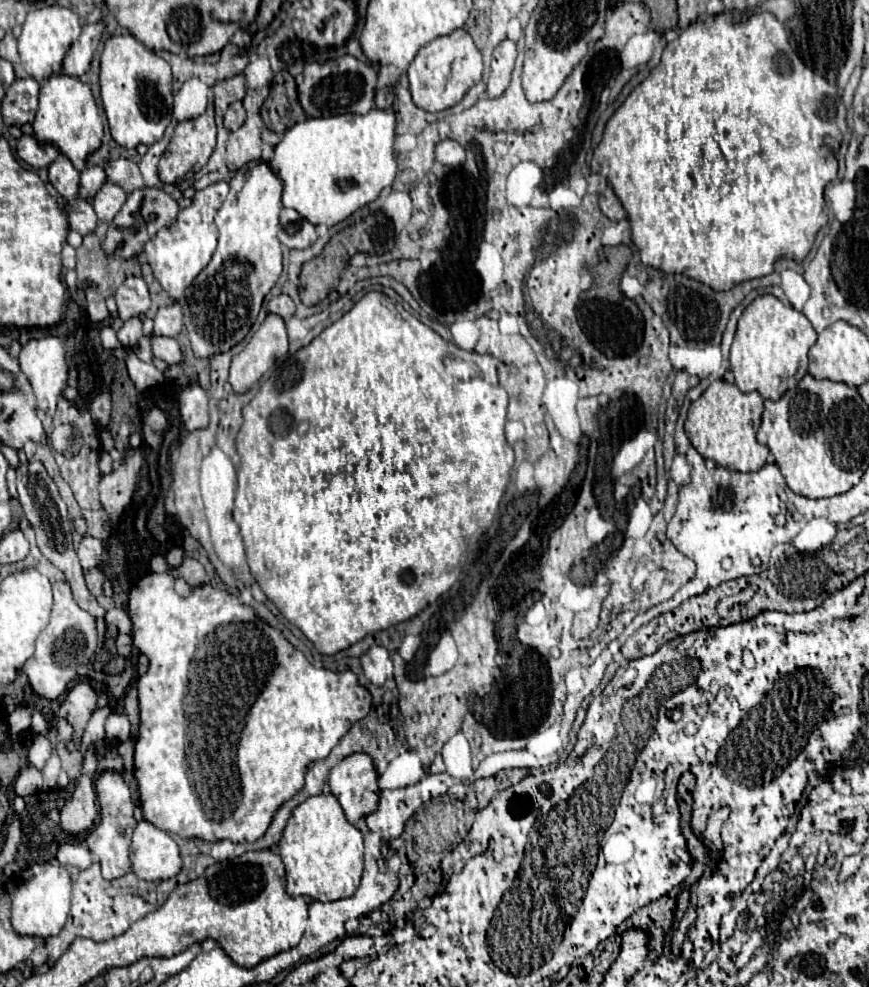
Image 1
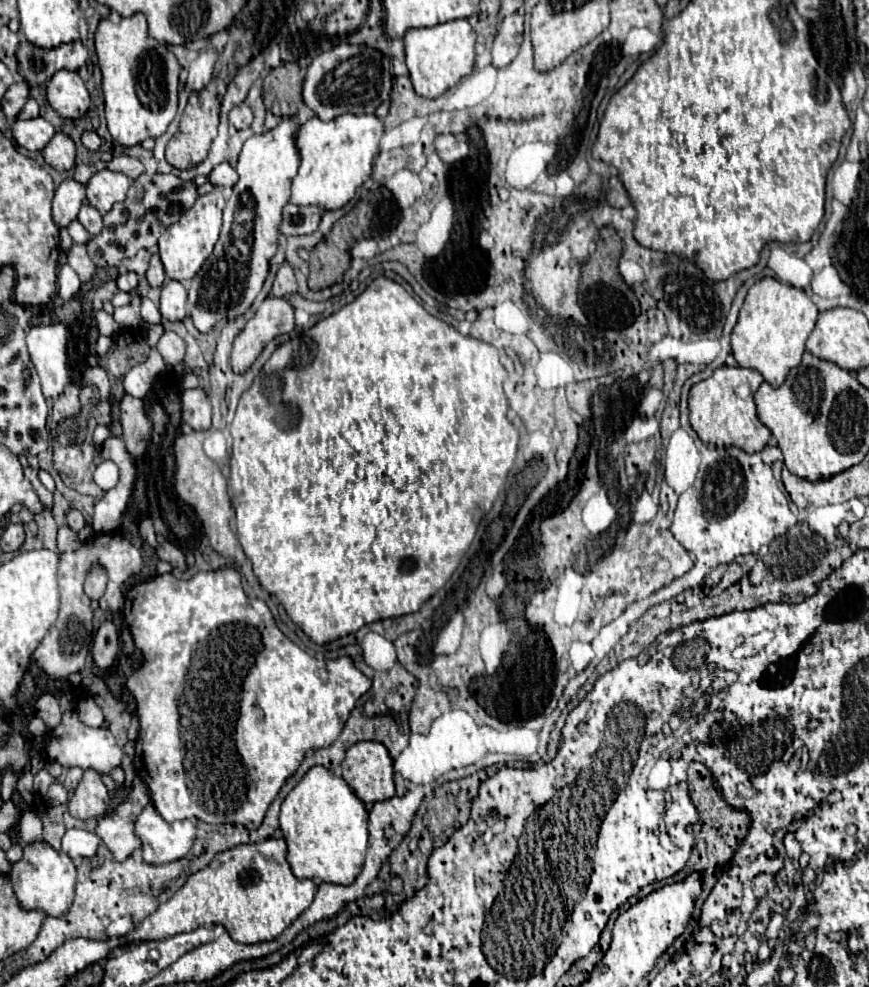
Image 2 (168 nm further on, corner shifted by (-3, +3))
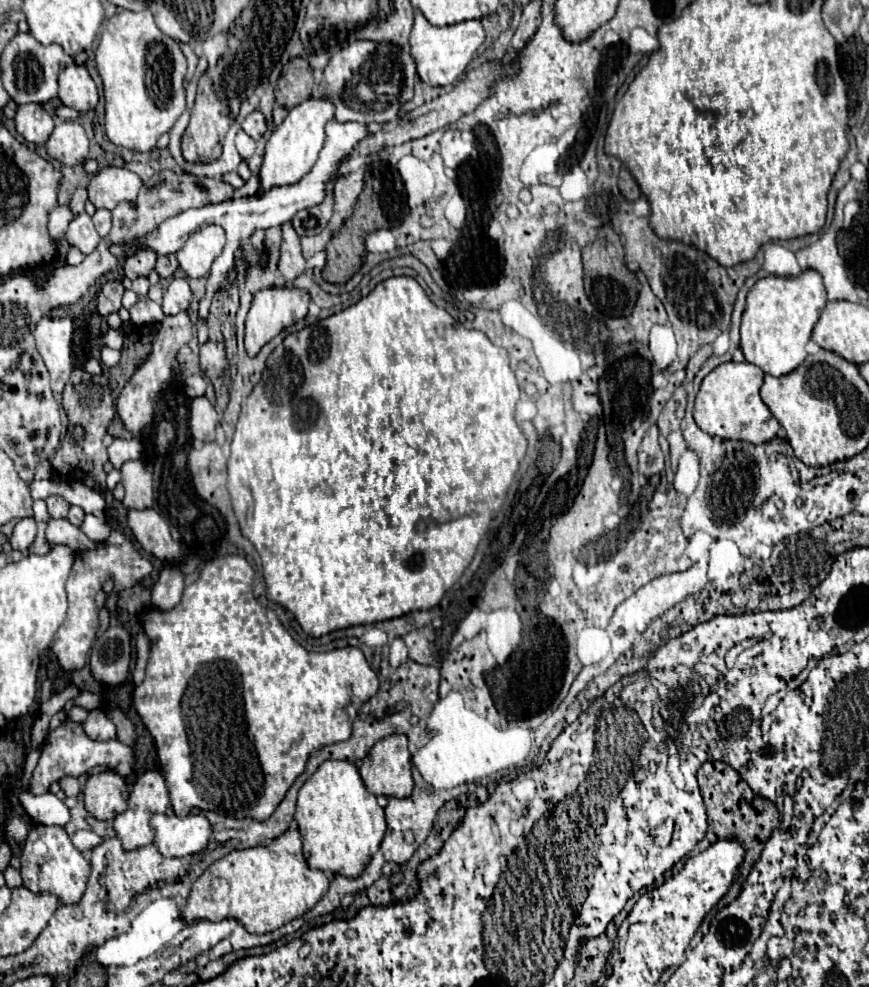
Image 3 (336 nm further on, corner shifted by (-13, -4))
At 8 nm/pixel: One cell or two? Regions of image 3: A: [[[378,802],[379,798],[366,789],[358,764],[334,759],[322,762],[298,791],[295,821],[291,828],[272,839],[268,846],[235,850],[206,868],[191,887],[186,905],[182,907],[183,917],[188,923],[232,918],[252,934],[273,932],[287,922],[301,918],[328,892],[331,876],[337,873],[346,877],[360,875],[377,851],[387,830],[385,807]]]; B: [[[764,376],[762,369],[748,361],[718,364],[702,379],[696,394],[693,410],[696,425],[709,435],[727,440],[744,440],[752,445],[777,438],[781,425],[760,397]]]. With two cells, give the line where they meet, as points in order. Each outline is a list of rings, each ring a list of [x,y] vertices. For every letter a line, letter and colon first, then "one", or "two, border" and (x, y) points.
A: two, border (294, 824), (300, 834), (305, 862), (311, 868), (323, 870), (330, 876)
B: one

